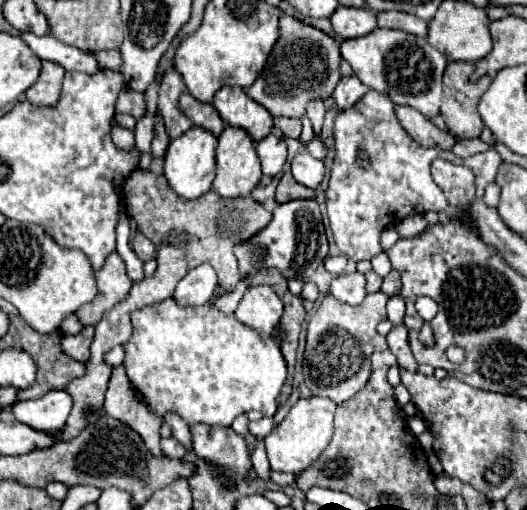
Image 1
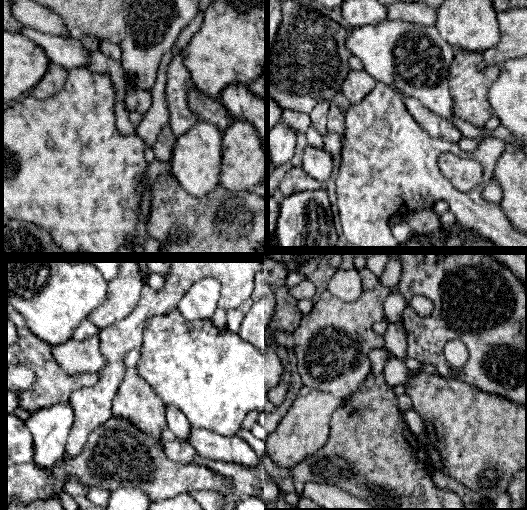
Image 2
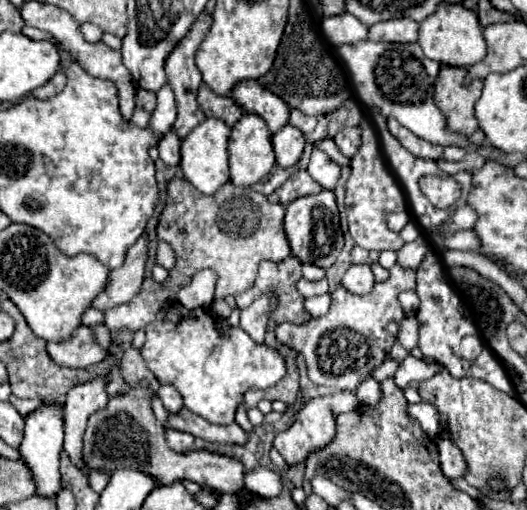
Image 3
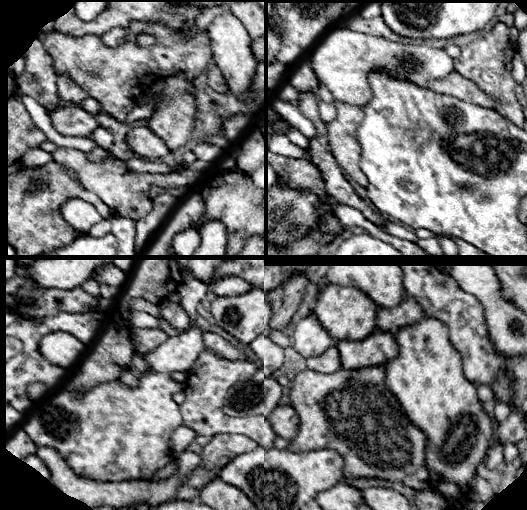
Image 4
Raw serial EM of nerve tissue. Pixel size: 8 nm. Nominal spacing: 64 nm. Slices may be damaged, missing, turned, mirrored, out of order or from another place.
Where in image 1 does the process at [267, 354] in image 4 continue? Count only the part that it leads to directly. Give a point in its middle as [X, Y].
[308, 171]

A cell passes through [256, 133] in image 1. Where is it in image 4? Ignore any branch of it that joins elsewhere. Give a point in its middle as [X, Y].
[379, 348]

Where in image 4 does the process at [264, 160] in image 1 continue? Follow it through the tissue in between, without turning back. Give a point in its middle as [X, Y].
[310, 341]

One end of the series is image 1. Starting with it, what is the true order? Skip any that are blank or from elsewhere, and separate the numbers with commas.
1, 2, 3, 4

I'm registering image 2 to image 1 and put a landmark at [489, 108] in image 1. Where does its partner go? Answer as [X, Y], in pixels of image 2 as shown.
[495, 99]

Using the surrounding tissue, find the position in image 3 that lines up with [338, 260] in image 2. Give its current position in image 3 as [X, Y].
[351, 256]

